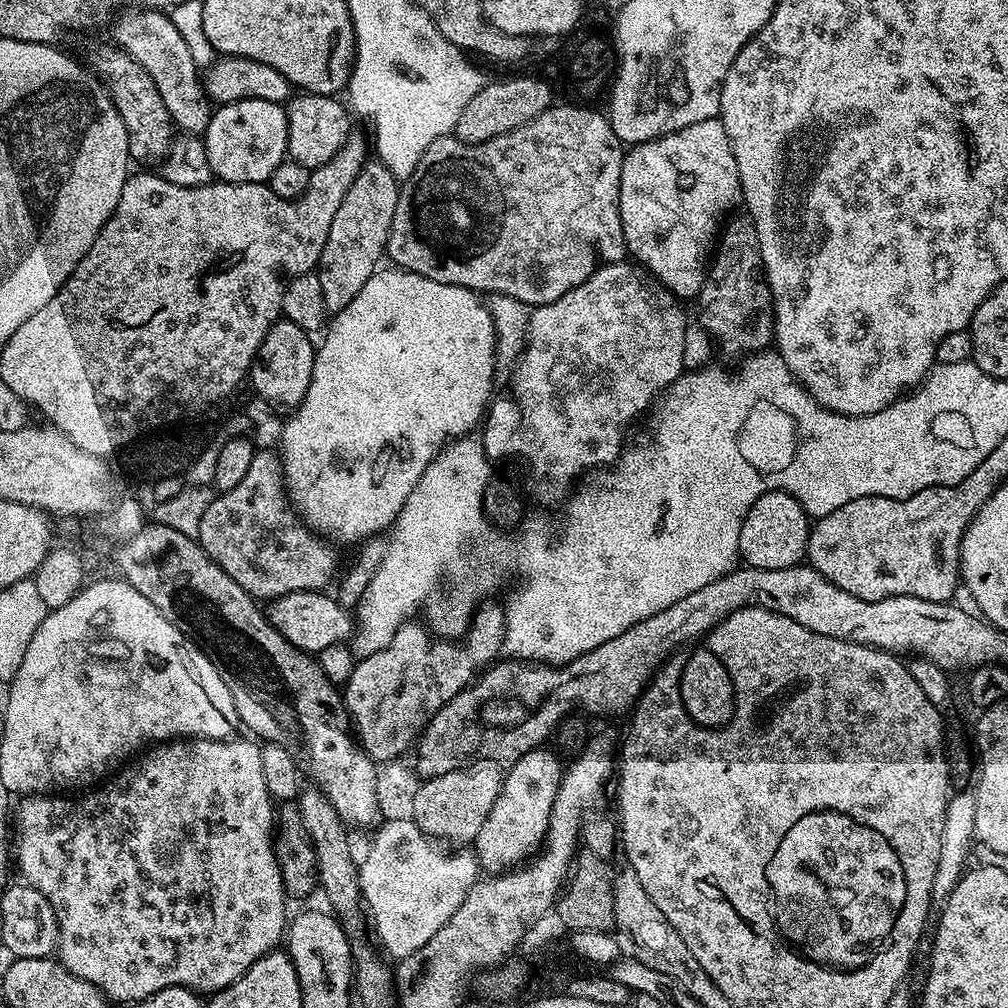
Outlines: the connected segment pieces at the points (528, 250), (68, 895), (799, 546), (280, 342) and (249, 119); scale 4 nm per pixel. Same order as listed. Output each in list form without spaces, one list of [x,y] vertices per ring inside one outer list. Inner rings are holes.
[[[575,103],[559,104],[538,114],[538,118],[534,118],[530,123],[510,130],[498,138],[490,138],[481,144],[465,144],[463,140],[457,140],[452,134],[433,142],[422,154],[418,166],[414,166],[408,179],[403,181],[388,235],[387,259],[392,259],[389,261],[395,267],[404,269],[405,272],[422,274],[434,282],[457,284],[463,288],[470,288],[477,294],[483,293],[482,290],[485,288],[488,294],[512,296],[525,306],[554,302],[554,298],[562,298],[566,290],[586,282],[586,278],[590,278],[590,274],[596,271],[601,262],[614,264],[623,261],[626,249],[620,217],[620,179],[624,165],[625,145],[621,144],[620,139],[614,134],[611,119],[605,113],[603,116],[602,113],[596,112],[600,110],[592,106],[577,106]]]
[[[177,738],[160,742],[149,747],[127,766],[121,767],[107,783],[100,786],[105,788],[92,790],[97,792],[77,795],[80,796],[77,800],[52,800],[56,798],[48,794],[37,794],[25,796],[17,808],[15,805],[14,864],[20,867],[21,874],[25,876],[21,877],[27,885],[37,888],[53,907],[59,936],[58,959],[66,966],[66,970],[78,974],[78,978],[100,989],[109,1001],[117,1000],[124,1006],[131,1006],[136,1000],[145,1000],[158,994],[158,990],[167,988],[188,988],[197,994],[218,993],[245,976],[250,966],[258,962],[258,958],[273,951],[279,945],[276,943],[285,939],[286,893],[274,847],[274,801],[266,790],[266,778],[262,778],[261,745],[252,738],[240,739]]]
[[[767,492],[750,506],[740,531],[740,560],[747,567],[782,570],[805,559],[808,550],[810,517],[788,492]]]
[[[283,318],[277,319],[276,323],[268,328],[250,369],[251,391],[256,391],[256,396],[265,405],[277,404],[280,408],[288,408],[287,410],[294,410],[299,406],[304,391],[308,389],[316,357],[312,340],[313,337],[309,333]]]
[[[239,100],[233,104],[221,104],[213,111],[210,122],[202,134],[204,157],[210,162],[210,170],[217,181],[226,184],[262,184],[270,174],[284,163],[288,150],[288,114],[281,105],[265,100]]]

